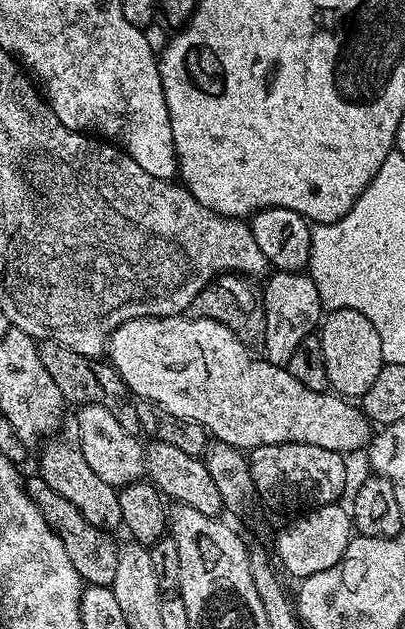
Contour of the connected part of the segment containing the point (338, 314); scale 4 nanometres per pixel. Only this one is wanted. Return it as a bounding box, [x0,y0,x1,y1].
[318,309,386,399]

